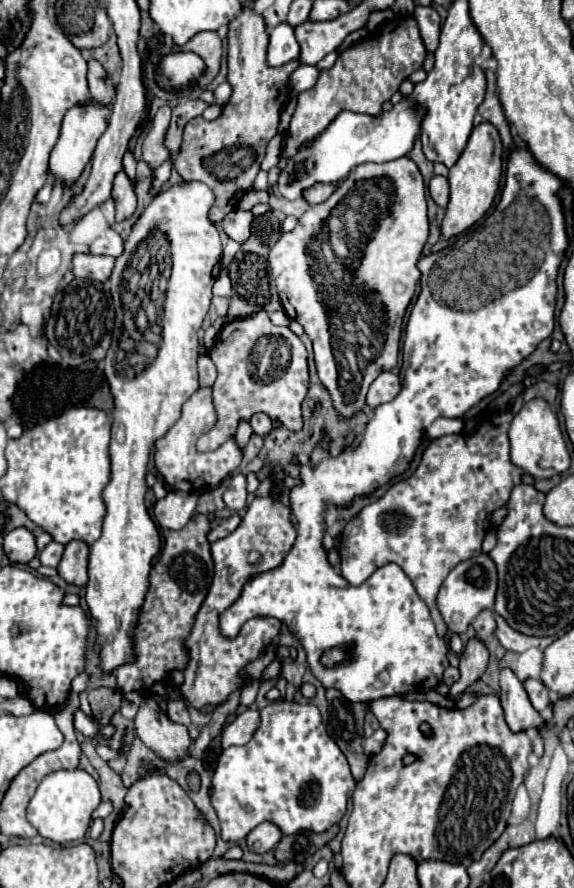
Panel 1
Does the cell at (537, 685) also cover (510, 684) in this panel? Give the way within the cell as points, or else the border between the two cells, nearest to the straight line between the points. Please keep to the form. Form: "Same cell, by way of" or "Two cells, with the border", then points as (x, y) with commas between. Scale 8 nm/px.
Two cells, with the border (524, 683), (524, 687), (527, 691), (527, 696), (528, 699), (531, 701), (532, 707), (535, 708), (537, 712), (543, 714)

